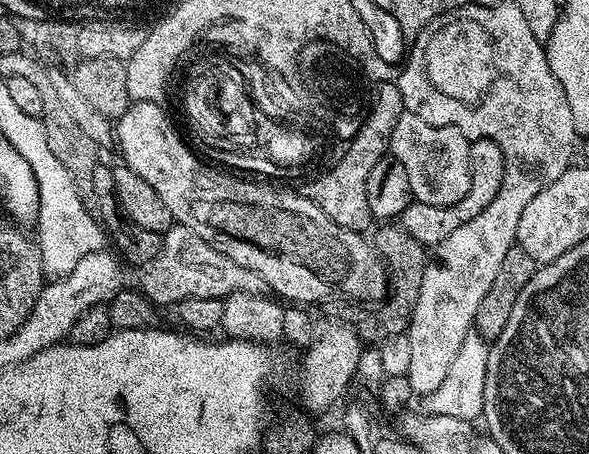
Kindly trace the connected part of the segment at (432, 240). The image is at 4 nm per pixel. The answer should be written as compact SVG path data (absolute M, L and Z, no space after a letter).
M475 140L469 146L469 161L471 162L471 180L467 194L459 198L457 202L440 208L430 204L412 203L403 210L399 217L399 226L421 244L426 246L436 246L442 244L463 222L471 222L475 214L483 214L487 206L491 203L491 198L499 194L499 186L503 186L503 174L505 173L505 163L503 162L503 150L495 146L495 142L490 140Z

